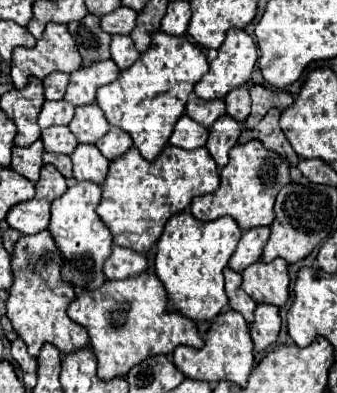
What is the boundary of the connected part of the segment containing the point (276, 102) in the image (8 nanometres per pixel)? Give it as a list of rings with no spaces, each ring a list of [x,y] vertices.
[[[252,85],[250,97],[252,97],[252,115],[256,119],[264,117],[274,107],[282,111],[294,103],[292,93],[282,91],[282,89],[268,89],[264,85]]]

